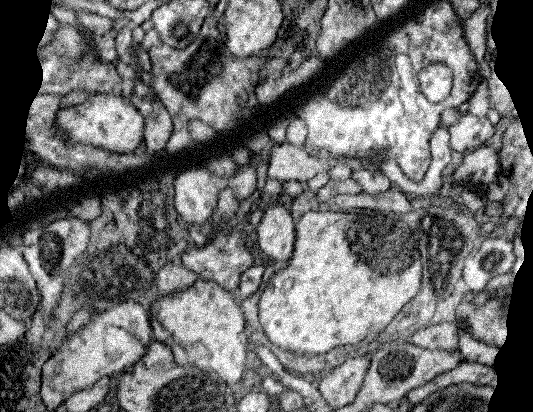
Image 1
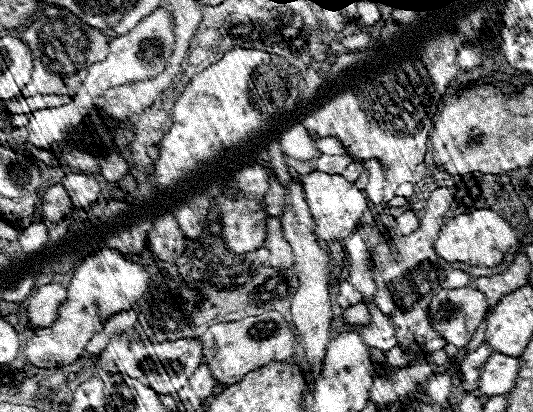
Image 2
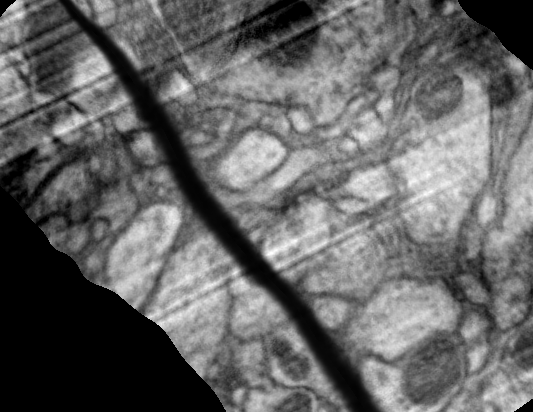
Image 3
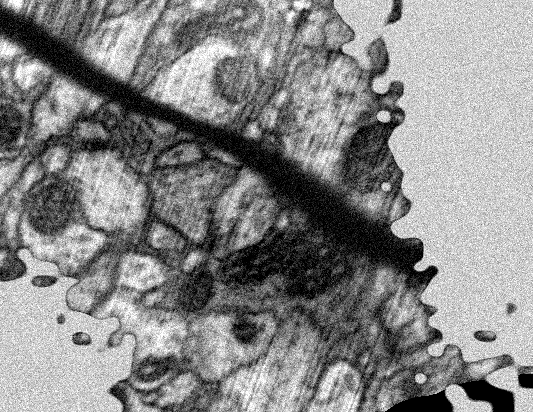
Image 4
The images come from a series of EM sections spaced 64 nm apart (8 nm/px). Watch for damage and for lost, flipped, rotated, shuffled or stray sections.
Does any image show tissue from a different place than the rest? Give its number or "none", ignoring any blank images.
none

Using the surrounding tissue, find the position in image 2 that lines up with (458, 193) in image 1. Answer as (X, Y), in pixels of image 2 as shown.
(334, 31)

